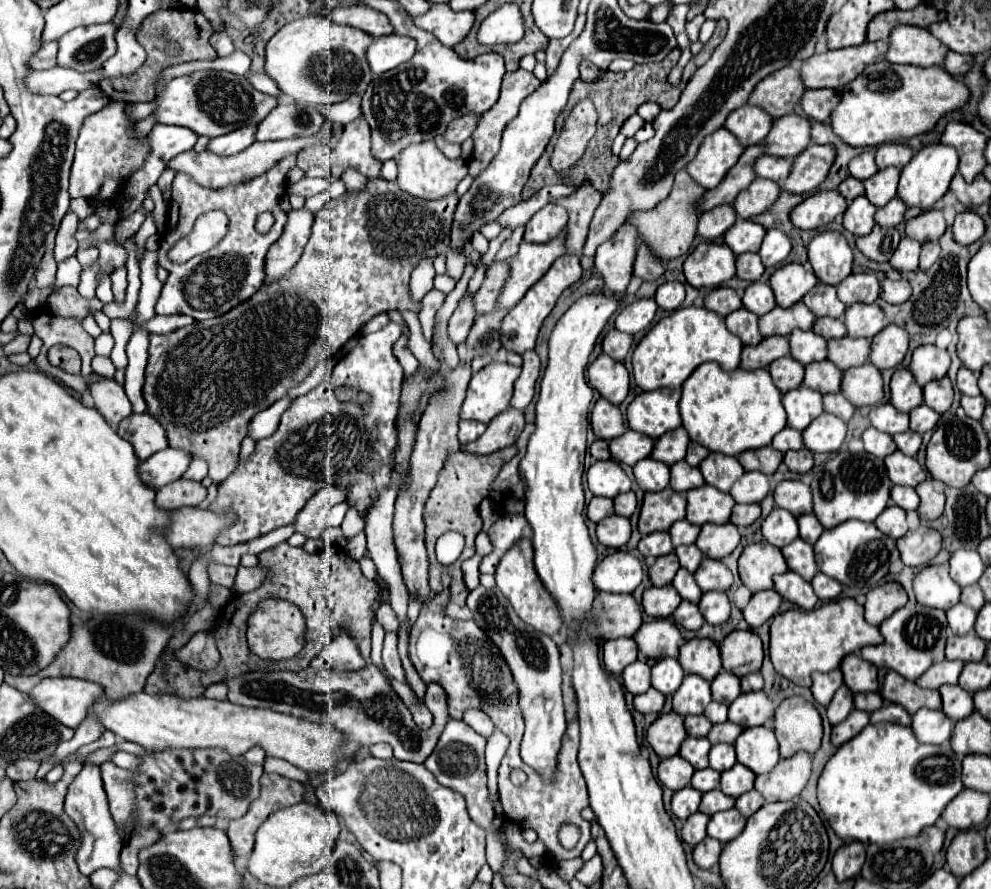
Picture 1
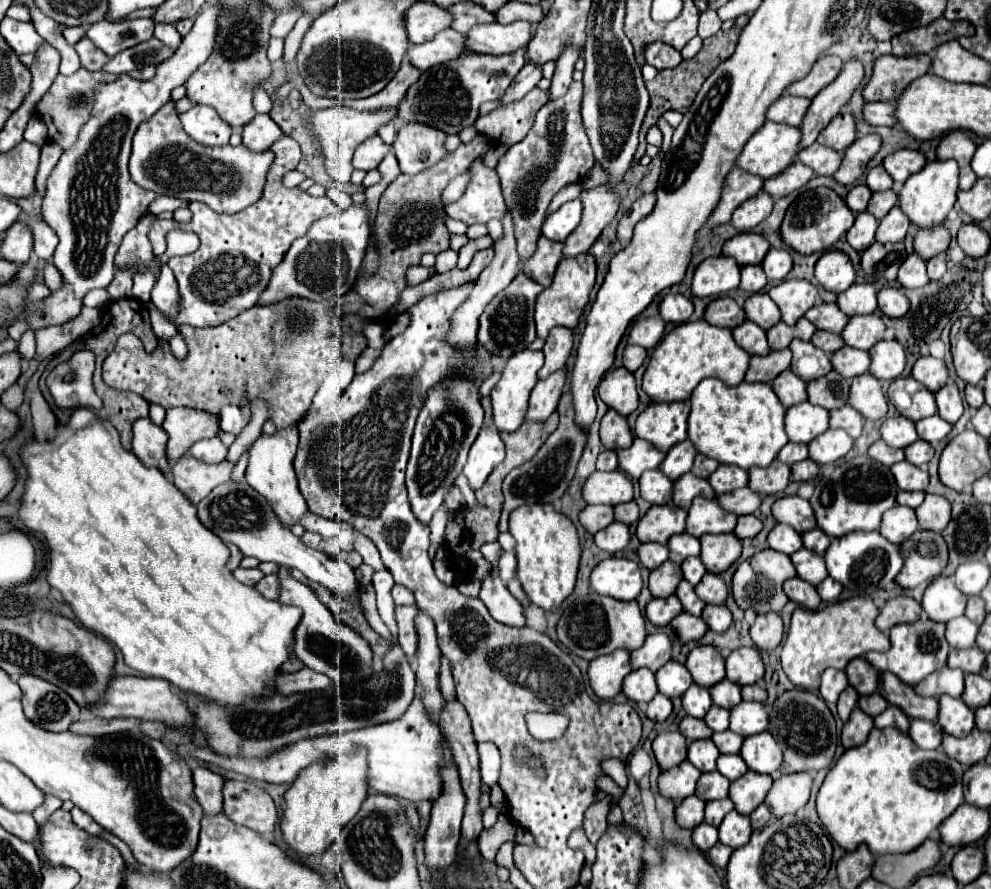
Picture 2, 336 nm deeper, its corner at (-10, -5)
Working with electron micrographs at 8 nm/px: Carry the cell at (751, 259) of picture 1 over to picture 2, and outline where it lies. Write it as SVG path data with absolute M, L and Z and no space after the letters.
M758 264L742 268L742 282L740 288L746 292L760 292L766 286L766 274Z

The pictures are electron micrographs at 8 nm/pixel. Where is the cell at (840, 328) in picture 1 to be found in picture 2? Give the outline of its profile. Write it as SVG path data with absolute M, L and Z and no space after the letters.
M816 330L816 334L812 336L812 344L822 348L824 352L832 354L832 352L836 352L844 346L844 338L840 334L834 334L834 332L828 332L828 330Z

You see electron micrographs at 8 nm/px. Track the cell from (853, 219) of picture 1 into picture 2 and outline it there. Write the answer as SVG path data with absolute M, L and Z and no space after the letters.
M860 212L856 216L854 226L848 230L848 244L858 252L866 250L874 242L876 228L878 228L878 220L870 212Z

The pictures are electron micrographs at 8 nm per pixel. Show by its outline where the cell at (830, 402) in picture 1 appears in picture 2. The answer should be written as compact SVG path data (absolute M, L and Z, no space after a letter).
M850 404L830 410L830 428L842 428L852 438L858 438L862 434L862 424L864 424L862 414L856 412Z

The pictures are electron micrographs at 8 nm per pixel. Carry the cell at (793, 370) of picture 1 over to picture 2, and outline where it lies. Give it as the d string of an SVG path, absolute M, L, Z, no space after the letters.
M792 370L782 372L774 380L772 388L774 388L774 392L780 398L780 402L782 402L784 408L790 408L790 406L794 406L798 402L804 402L808 398L806 396L806 382L800 380Z

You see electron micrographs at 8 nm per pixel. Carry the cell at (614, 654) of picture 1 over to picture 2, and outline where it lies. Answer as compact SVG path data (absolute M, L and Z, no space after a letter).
M620 648L608 656L594 658L588 668L588 678L594 694L602 700L608 700L622 692L622 682L630 672L630 652Z

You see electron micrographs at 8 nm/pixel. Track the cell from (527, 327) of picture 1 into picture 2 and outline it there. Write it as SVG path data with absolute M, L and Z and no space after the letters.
M578 254L574 258L560 260L552 284L548 288L544 288L538 294L538 298L536 298L534 320L536 320L536 334L538 334L538 338L544 340L548 336L548 332L552 328L556 328L556 326L576 328L578 318L584 312L584 306L588 304L594 280L596 280L596 264L594 264L594 256L592 254Z

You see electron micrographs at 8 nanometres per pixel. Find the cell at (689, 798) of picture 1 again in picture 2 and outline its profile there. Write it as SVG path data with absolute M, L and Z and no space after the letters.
M690 796L682 800L682 804L676 808L676 822L682 828L696 828L698 824L704 822L704 800L698 796Z

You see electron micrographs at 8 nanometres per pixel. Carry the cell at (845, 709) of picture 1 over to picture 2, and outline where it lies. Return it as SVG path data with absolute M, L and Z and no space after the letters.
M848 686L840 694L840 700L838 700L838 716L842 722L846 722L850 718L850 712L856 708L856 704L858 704L858 692Z

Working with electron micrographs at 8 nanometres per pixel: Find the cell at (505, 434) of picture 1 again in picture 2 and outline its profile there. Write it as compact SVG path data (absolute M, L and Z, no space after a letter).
M558 370L546 380L540 380L532 394L530 394L530 404L526 412L526 420L530 422L544 422L558 406L558 400L562 396L562 386L564 386L566 372Z

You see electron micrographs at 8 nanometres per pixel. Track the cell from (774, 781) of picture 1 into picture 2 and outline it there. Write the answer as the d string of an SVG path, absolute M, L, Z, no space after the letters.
M810 772L782 774L778 780L774 780L764 802L776 818L784 814L796 814L806 806L810 798L810 788L812 788Z

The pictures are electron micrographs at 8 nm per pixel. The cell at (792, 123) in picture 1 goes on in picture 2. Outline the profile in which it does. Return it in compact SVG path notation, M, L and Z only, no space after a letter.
M840 112L830 120L830 124L820 132L818 142L830 146L838 152L846 150L856 140L856 122L848 112Z

